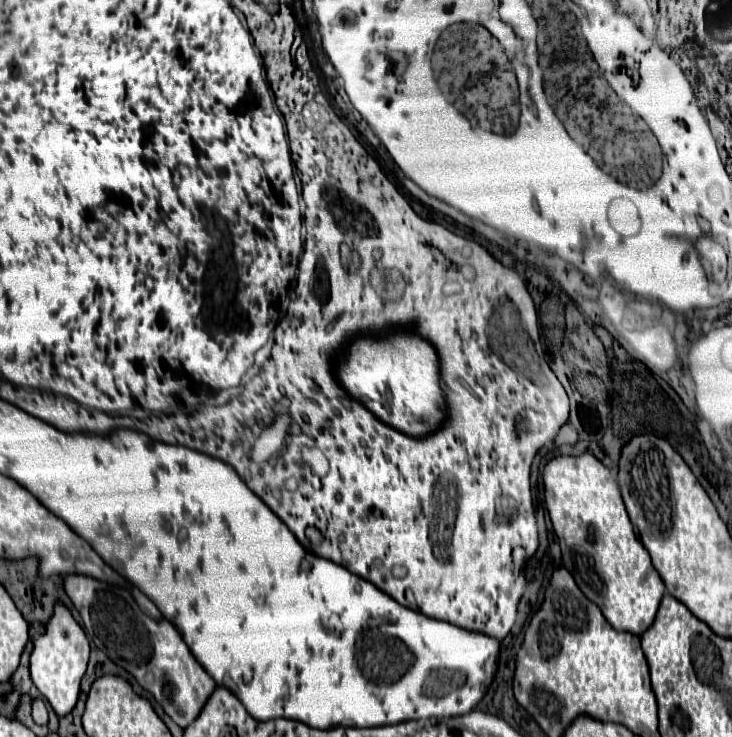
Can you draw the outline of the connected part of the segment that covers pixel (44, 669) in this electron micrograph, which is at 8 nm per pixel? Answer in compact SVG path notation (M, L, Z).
M57 603L51 619L53 621L49 621L45 633L39 639L35 639L29 669L31 669L31 679L33 679L35 687L49 701L53 711L59 717L63 717L77 703L79 683L81 683L81 677L87 667L87 659L89 659L89 641L85 637L85 631L81 629L81 625L71 617L71 613L61 603Z

